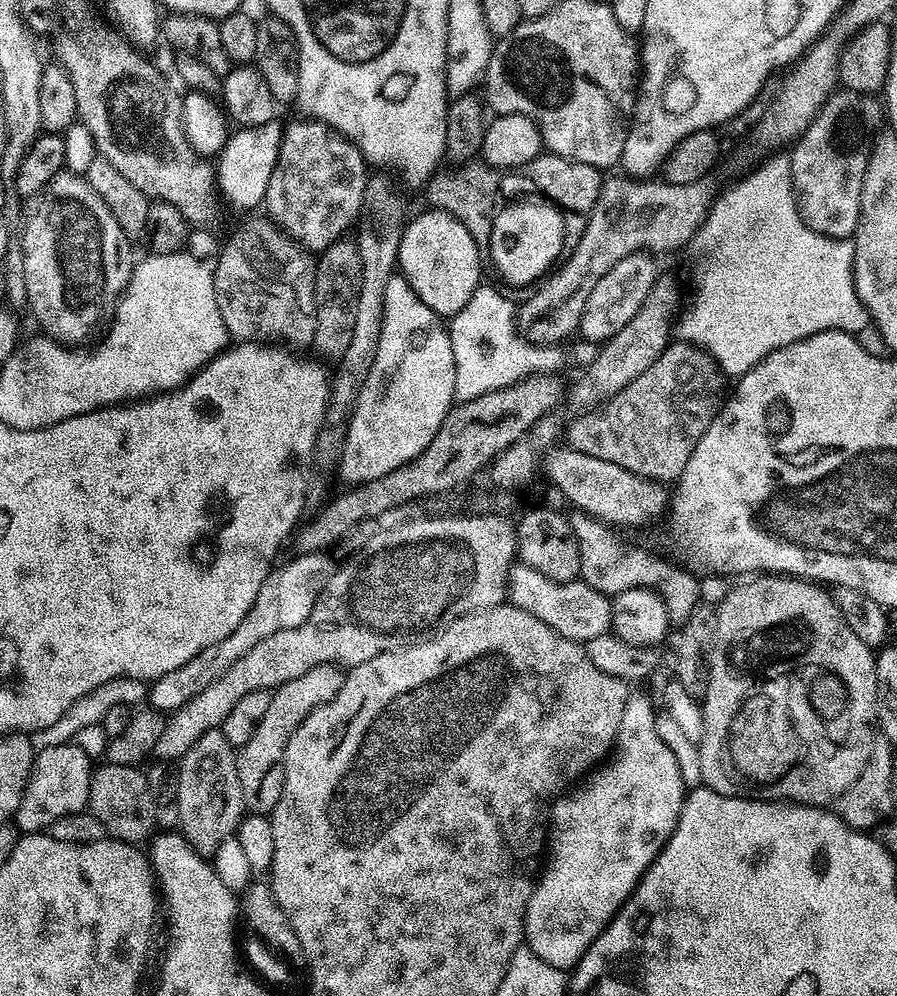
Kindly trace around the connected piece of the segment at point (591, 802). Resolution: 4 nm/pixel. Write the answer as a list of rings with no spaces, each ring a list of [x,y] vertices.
[[[629,695],[610,758],[605,759],[583,783],[565,791],[552,802],[550,827],[546,832],[546,863],[535,881],[524,915],[527,947],[550,966],[575,969],[594,938],[602,934],[617,910],[632,897],[632,891],[644,877],[645,870],[656,861],[676,828],[686,787],[678,761],[659,737],[657,719],[658,712],[652,709],[646,697]]]

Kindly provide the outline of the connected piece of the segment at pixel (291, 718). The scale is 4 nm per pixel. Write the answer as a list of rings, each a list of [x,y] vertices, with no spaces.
[[[335,664],[314,666],[314,670],[306,670],[299,678],[290,678],[290,682],[280,684],[272,692],[270,707],[262,722],[258,722],[258,730],[254,730],[254,738],[246,742],[236,753],[236,769],[238,782],[242,782],[242,798],[245,809],[252,814],[268,814],[282,798],[284,789],[284,751],[298,726],[316,708],[338,694],[344,685],[345,669]]]

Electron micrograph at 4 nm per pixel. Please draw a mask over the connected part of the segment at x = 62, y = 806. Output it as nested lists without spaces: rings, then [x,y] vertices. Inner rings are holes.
[[[75,742],[35,753],[32,773],[28,775],[28,784],[14,817],[16,827],[24,834],[40,834],[50,826],[50,822],[58,822],[58,818],[85,811],[93,771],[93,757],[87,756]]]

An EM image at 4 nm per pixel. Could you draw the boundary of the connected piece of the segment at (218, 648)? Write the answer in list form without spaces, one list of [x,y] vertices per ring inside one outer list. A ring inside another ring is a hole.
[[[325,551],[297,553],[294,559],[286,564],[281,563],[272,569],[258,590],[254,598],[254,605],[246,612],[244,618],[233,633],[228,634],[220,643],[208,646],[206,650],[199,651],[194,658],[176,670],[164,674],[151,683],[148,690],[149,703],[151,707],[159,712],[173,712],[180,709],[190,698],[220,678],[234,664],[246,654],[251,647],[262,642],[271,634],[281,630],[290,630],[300,626],[310,616],[314,608],[314,602],[320,597],[325,583],[334,568],[329,553]]]

